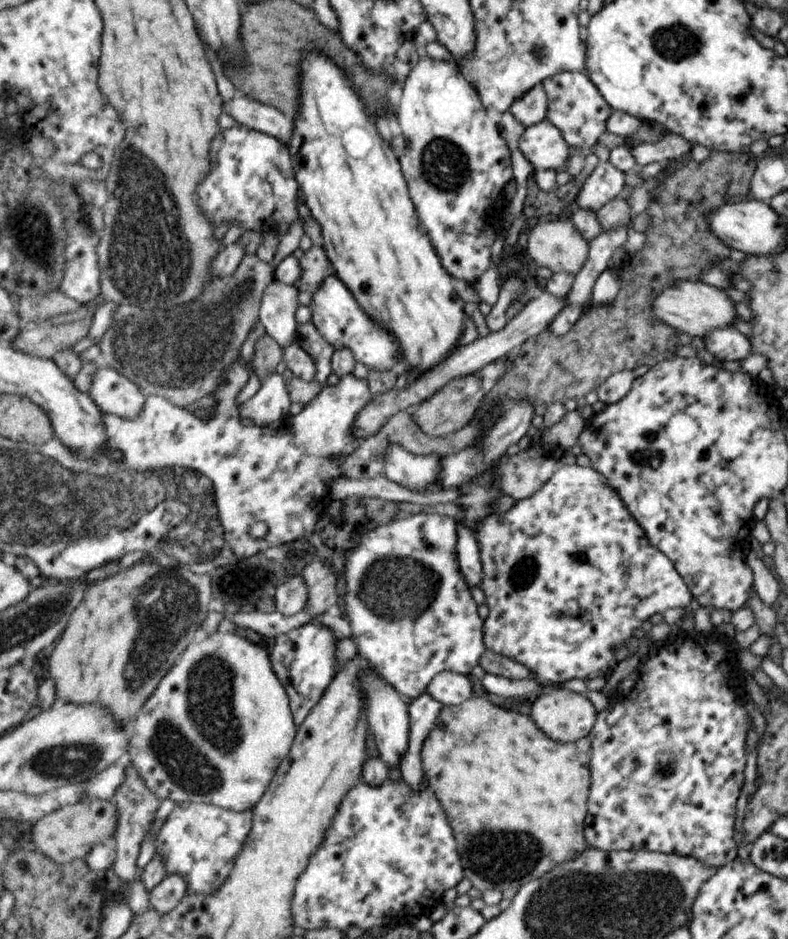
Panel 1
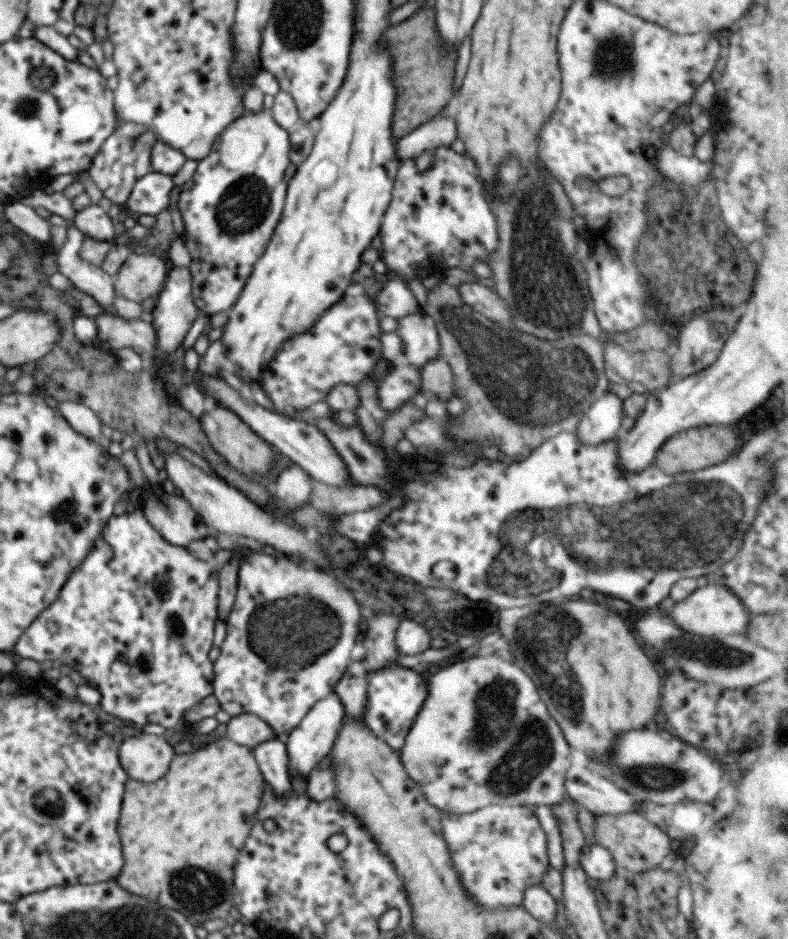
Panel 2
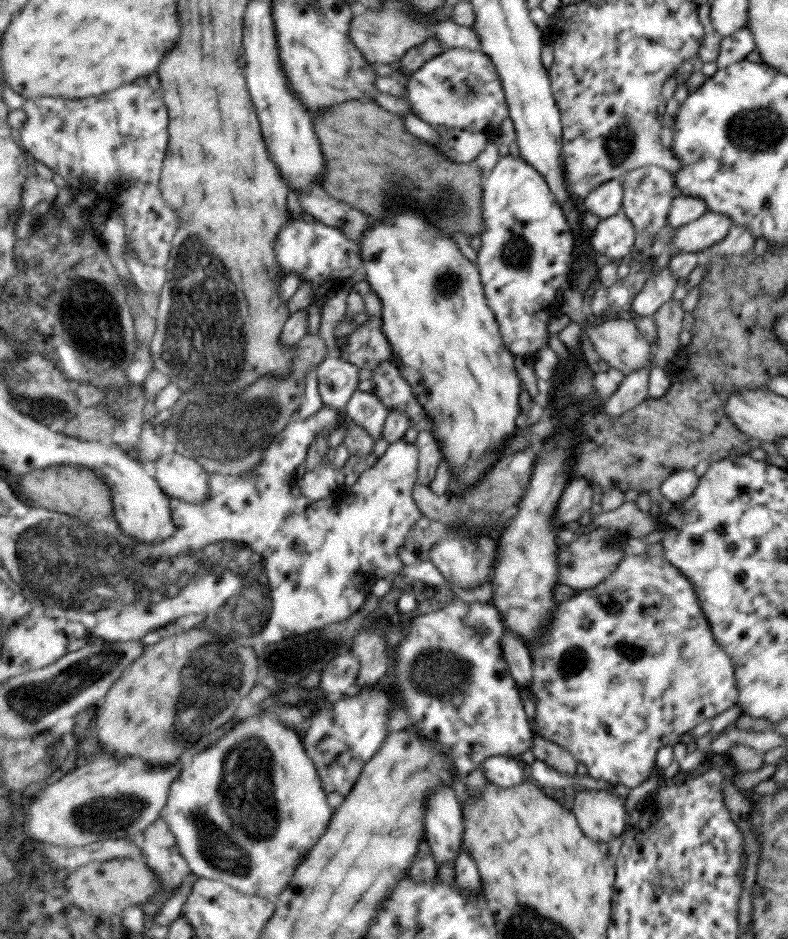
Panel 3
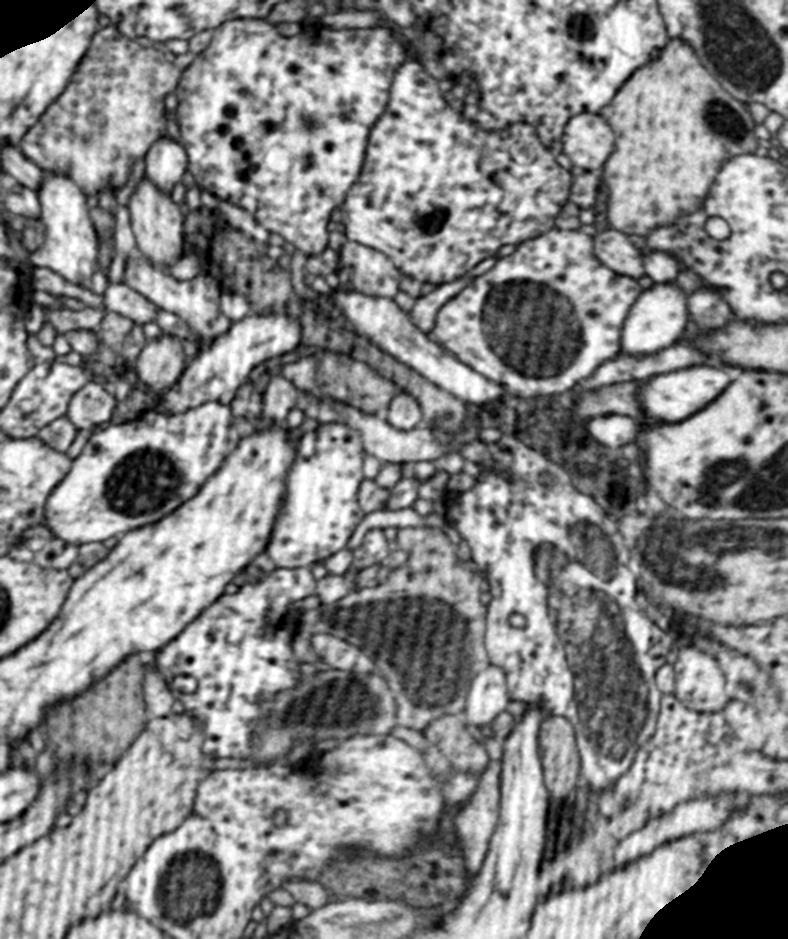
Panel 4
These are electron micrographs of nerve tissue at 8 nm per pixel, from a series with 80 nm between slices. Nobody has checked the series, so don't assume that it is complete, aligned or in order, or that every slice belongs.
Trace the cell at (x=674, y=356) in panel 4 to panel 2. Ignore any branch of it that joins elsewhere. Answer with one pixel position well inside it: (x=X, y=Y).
(x=352, y=689)

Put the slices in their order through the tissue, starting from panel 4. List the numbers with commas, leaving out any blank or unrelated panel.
4, 2, 1, 3

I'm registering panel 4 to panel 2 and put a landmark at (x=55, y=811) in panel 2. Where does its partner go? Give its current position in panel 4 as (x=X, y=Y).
(x=592, y=28)

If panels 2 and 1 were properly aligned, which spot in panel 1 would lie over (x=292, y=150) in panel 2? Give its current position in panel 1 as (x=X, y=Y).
(x=395, y=112)

